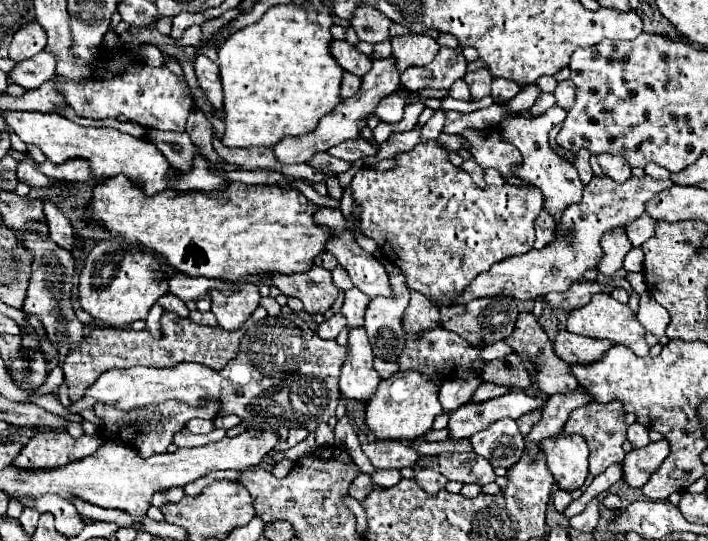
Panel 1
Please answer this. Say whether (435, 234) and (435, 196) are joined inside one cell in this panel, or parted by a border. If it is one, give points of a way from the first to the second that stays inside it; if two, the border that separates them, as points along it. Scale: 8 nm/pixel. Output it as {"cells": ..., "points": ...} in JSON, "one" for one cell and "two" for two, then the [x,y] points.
{"cells":"one","points":[[425,209]]}

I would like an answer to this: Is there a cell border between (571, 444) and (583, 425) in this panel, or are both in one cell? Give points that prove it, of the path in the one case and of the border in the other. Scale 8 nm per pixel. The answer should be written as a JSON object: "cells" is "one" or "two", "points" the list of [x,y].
{"cells":"two","points":[[563,432],[567,433],[568,435],[582,435],[582,437],[586,440],[586,443],[589,447],[589,472]]}

